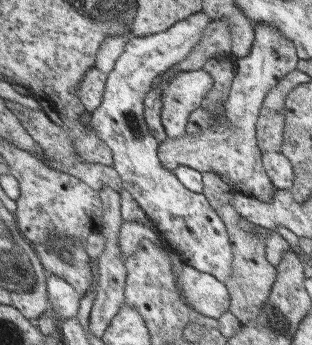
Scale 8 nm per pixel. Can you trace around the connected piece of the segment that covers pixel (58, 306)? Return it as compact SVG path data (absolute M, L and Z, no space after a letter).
M53 274L47 278L50 293L50 309L45 313L55 312L58 320L63 321L78 315L81 309L82 295L65 278Z

